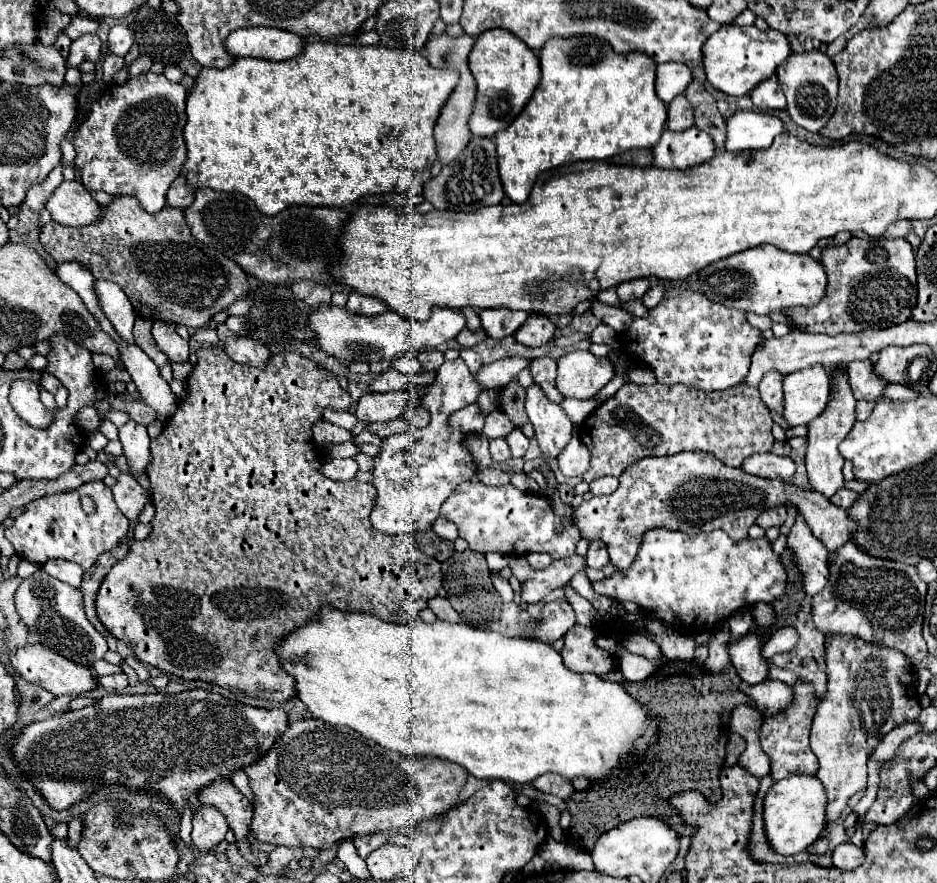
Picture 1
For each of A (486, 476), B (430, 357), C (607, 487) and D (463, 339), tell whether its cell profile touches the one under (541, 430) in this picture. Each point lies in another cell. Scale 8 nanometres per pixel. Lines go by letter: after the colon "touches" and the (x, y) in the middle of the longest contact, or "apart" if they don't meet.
A: apart
B: apart
C: apart
D: apart

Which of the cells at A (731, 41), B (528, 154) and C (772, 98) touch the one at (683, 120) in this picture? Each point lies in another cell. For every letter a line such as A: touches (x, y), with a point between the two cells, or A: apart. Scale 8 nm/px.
A: apart
B: touches (667, 115)
C: apart

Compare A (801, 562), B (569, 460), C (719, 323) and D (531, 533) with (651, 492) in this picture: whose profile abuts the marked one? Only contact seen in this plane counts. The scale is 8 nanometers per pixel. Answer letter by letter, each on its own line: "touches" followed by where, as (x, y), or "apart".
A: touches (814, 534)
B: apart
C: apart
D: touches (577, 528)

